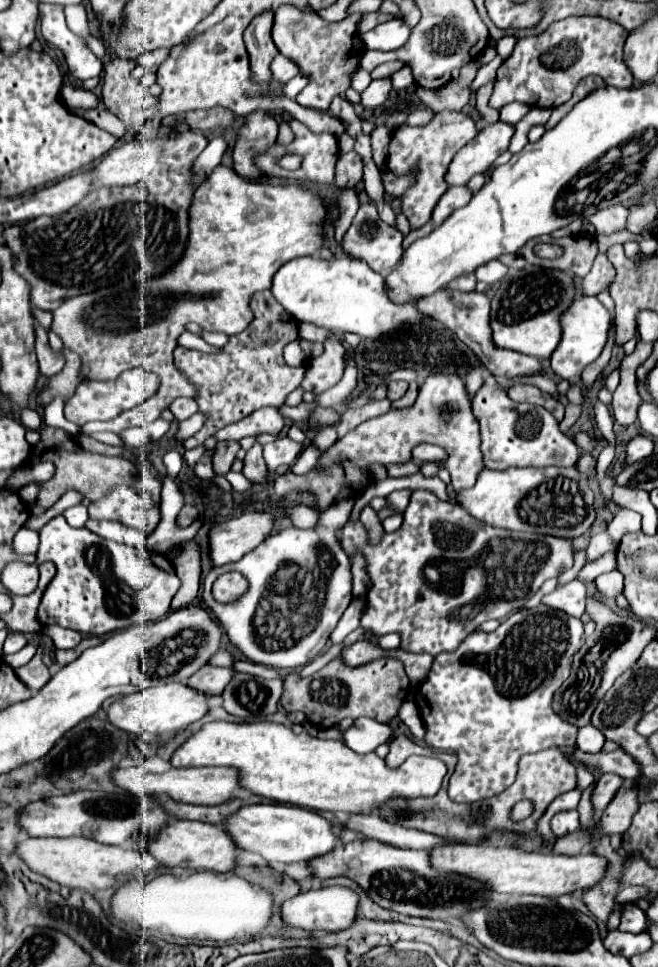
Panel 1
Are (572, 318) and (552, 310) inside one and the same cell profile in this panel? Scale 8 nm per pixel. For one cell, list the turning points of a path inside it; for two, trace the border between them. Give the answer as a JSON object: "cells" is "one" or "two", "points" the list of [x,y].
{"cells":"two","points":[[548,362],[556,346],[559,345],[561,335],[563,334],[563,330],[560,328],[561,315],[569,309],[572,302],[578,297]]}

